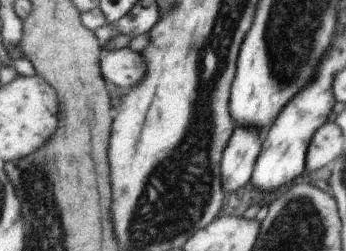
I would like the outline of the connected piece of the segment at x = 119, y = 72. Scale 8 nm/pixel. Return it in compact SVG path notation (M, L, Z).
M118 49L118 51L110 51L104 54L104 73L106 79L116 85L122 87L124 93L128 89L132 89L134 85L138 85L138 81L144 77L146 73L146 63L142 59L142 55L138 51L132 49Z

